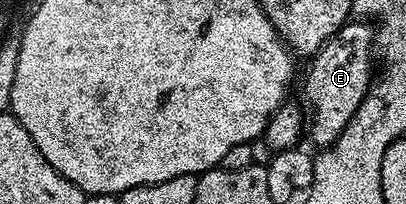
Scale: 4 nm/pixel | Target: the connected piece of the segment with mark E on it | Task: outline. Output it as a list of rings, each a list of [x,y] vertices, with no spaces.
[[[360,19],[349,20],[307,62],[308,74],[304,77],[304,101],[306,106],[306,133],[316,147],[335,143],[338,135],[350,123],[354,111],[368,94],[374,77],[374,29]]]

